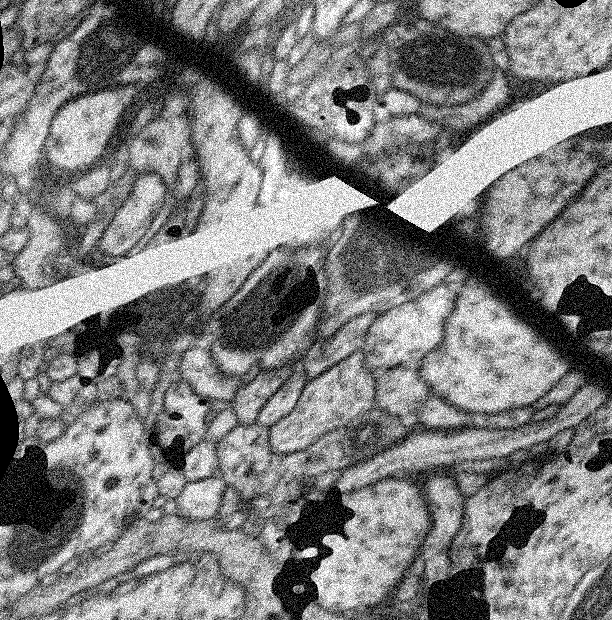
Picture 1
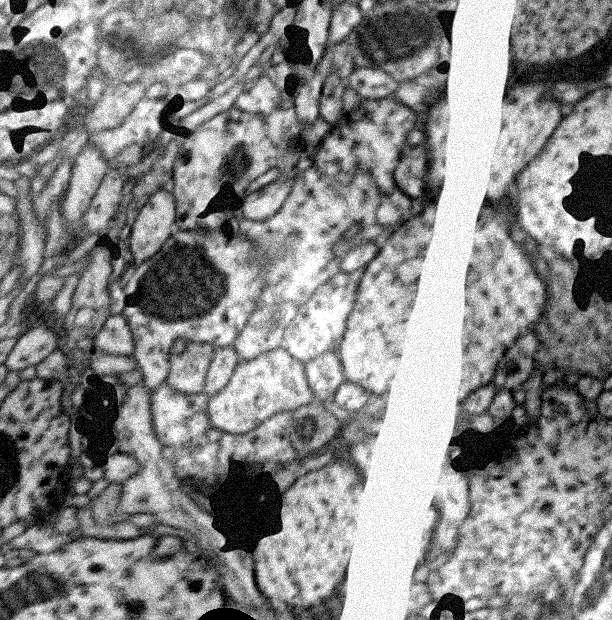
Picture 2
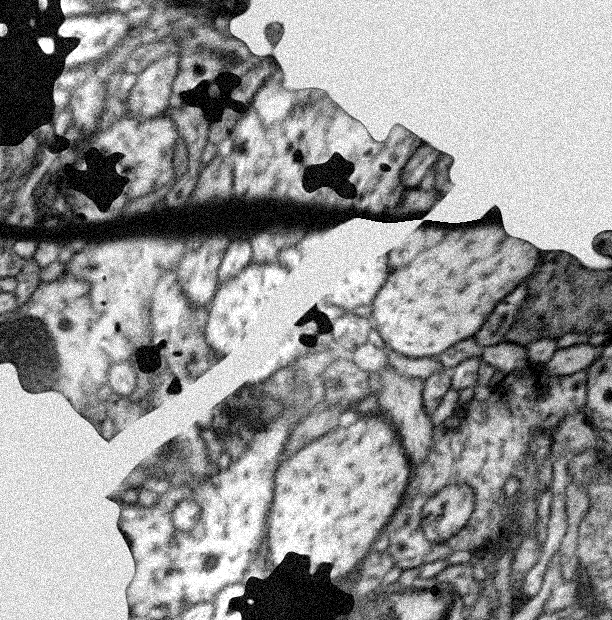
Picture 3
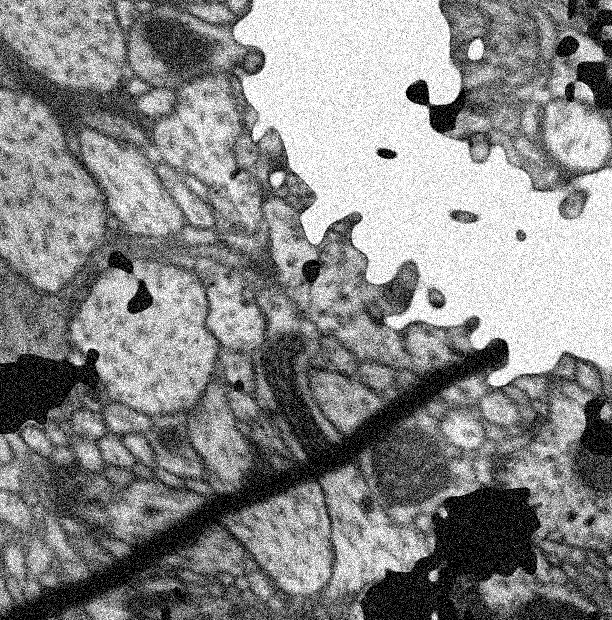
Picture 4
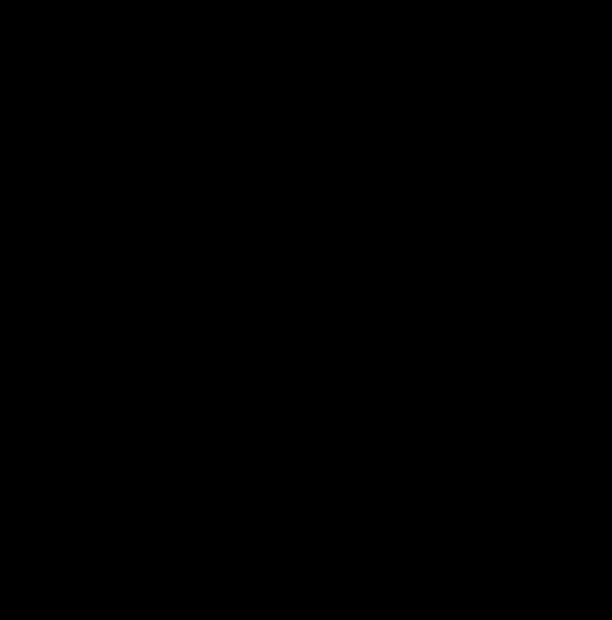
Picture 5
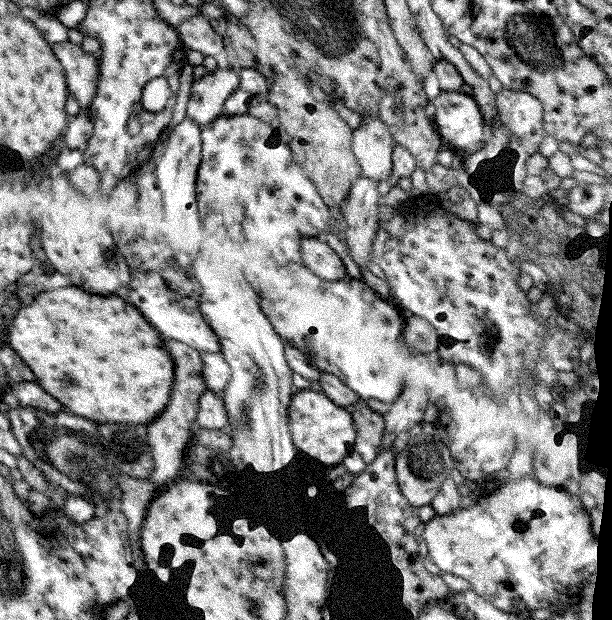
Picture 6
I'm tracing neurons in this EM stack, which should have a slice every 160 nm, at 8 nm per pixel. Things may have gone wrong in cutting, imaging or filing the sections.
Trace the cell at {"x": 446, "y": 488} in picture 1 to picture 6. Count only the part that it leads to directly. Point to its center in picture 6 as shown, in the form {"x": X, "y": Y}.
{"x": 170, "y": 435}

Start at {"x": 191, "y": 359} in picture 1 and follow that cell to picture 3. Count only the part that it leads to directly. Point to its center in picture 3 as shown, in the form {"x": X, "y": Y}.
{"x": 107, "y": 253}

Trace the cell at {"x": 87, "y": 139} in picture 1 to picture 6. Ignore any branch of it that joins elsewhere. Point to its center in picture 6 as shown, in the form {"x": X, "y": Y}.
{"x": 459, "y": 119}

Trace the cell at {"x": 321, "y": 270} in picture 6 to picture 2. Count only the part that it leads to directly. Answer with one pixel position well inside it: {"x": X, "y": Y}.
{"x": 156, "y": 220}

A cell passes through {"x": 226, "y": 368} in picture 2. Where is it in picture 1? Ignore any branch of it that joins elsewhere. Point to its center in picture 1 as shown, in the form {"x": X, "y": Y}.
{"x": 282, "y": 402}

